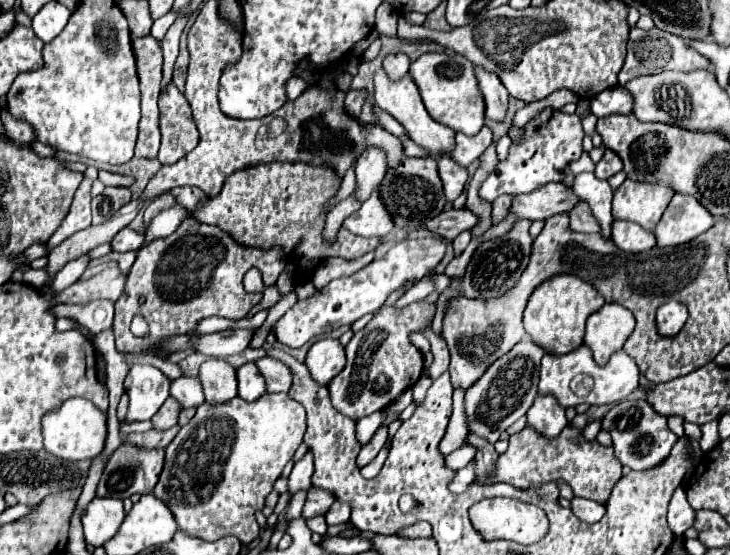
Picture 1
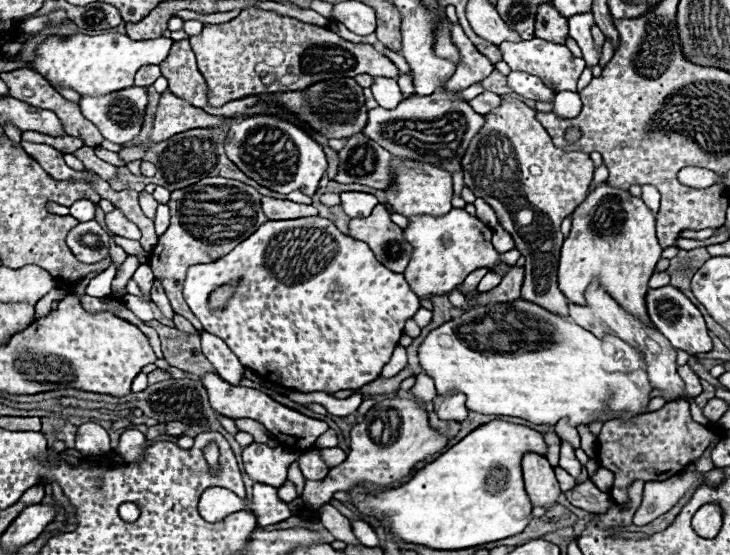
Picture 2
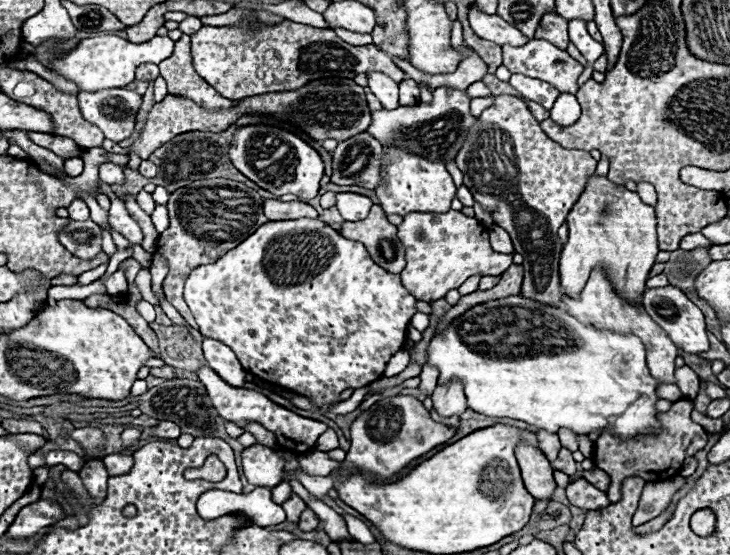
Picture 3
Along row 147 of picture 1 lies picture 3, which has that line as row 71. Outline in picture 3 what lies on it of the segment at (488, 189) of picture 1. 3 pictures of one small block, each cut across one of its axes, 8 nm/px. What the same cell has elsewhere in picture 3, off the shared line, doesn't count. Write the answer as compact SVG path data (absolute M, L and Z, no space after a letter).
M534 38L518 48L504 44L502 54L504 54L504 66L508 66L512 74L530 74L530 78L538 78L538 80L552 84L558 92L568 92L568 94L578 92L578 76L582 72L582 64L574 60L566 50L560 50L546 40Z

